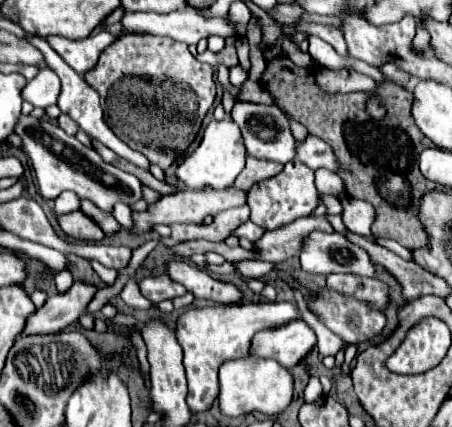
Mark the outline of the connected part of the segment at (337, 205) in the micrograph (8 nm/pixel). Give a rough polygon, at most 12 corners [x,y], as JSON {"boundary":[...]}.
{"boundary":[[320,194],[327,213],[341,215],[342,206],[335,196]]}

